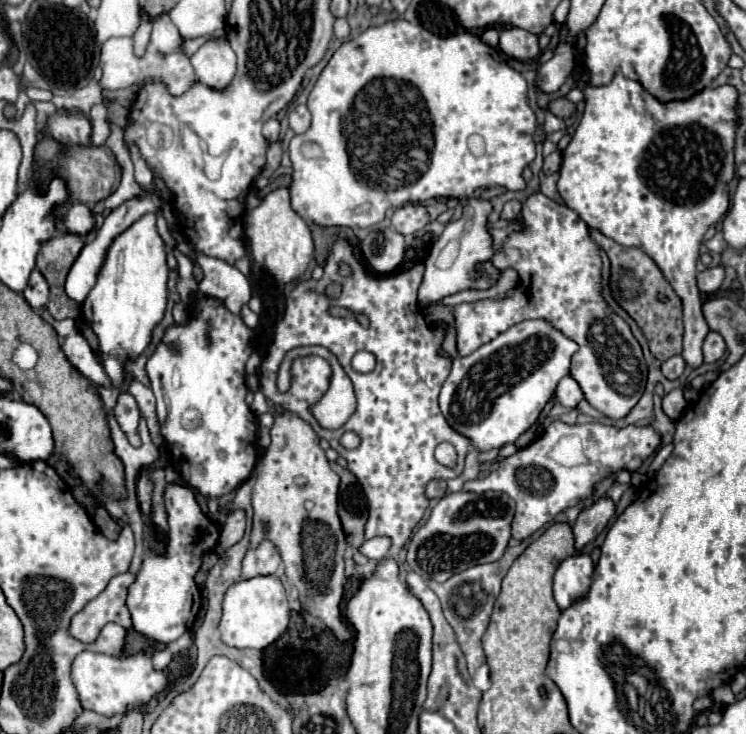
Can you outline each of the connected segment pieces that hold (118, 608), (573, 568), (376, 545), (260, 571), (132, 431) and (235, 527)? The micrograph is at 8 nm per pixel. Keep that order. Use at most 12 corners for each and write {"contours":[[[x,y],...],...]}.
{"contours":[[[134,575],[112,577],[108,587],[70,623],[84,643],[110,621],[132,629],[126,593]],[[586,553],[554,575],[560,611],[588,595],[594,565]],[[372,537],[362,543],[368,559],[380,561],[392,547],[390,537]],[[270,541],[248,551],[242,561],[242,579],[274,575],[280,553]],[[120,393],[114,417],[133,445],[140,409],[130,393]],[[232,511],[214,553],[236,545],[246,529],[244,511]]]}

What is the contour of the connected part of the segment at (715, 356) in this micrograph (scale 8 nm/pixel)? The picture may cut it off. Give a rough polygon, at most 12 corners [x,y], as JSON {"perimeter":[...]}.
{"perimeter":[[710,331],[702,351],[705,363],[716,363],[726,343]]}

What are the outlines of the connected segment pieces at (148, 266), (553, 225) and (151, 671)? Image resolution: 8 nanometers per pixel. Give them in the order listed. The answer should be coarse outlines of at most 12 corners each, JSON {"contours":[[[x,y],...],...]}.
{"contours":[[[156,215],[114,239],[82,315],[118,389],[166,311]],[[542,193],[492,257],[504,297],[452,307],[458,355],[542,319],[578,343],[570,377],[622,419],[640,343],[602,297],[600,247]],[[82,651],[72,681],[82,707],[112,717],[144,709],[170,685],[144,651]]]}

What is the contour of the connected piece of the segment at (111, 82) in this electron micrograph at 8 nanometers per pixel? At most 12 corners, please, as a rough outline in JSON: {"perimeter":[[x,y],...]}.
{"perimeter":[[166,13],[134,55],[132,37],[102,45],[100,85],[164,83],[170,95],[196,83]]}

